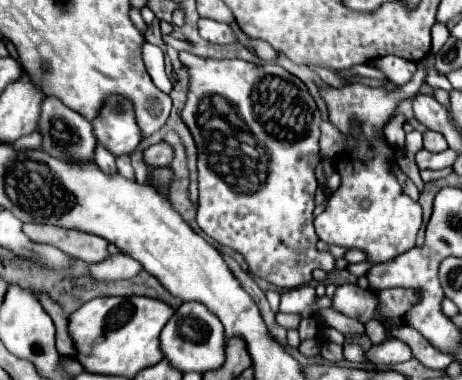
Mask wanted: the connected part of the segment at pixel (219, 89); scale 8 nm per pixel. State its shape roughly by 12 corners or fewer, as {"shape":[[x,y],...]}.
{"shape":[[180,51],[198,227],[276,287],[316,251],[320,111],[276,63]]}

